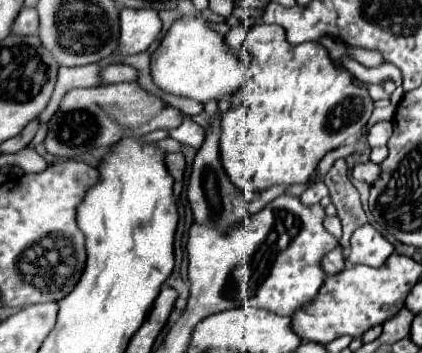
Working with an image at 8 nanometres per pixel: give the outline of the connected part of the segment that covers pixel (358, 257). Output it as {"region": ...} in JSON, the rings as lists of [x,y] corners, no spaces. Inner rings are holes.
{"region":[[[371,224],[357,228],[351,234],[351,250],[345,258],[347,264],[367,264],[367,266],[381,266],[393,252],[393,244],[385,240]]]}

